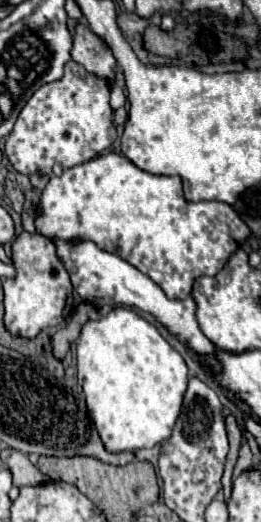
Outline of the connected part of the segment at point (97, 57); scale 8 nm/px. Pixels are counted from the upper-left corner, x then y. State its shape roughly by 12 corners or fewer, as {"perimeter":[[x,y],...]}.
{"perimeter":[[87,26],[75,30],[75,62],[115,82],[111,50]]}

